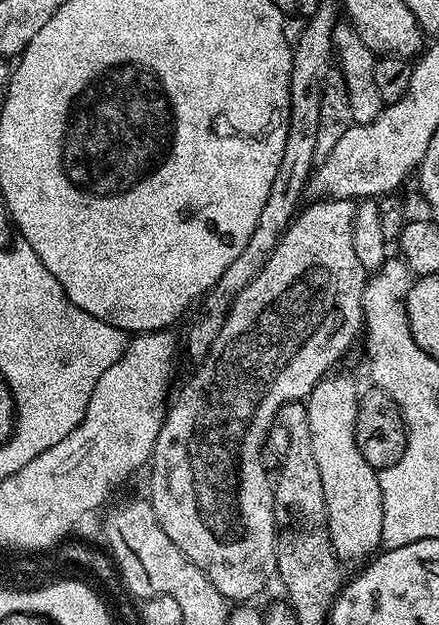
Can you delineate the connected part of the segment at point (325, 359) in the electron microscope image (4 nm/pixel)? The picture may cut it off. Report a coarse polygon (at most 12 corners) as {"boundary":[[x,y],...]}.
{"boundary":[[351,200],[305,204],[152,448],[229,602],[277,576],[260,451],[361,336]]}

